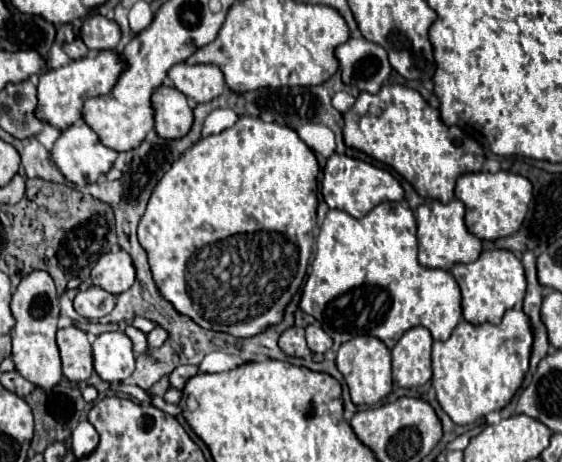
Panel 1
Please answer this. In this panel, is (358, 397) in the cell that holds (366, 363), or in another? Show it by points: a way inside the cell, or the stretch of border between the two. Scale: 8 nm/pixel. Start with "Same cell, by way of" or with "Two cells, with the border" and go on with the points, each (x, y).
Same cell, by way of (354, 379)

